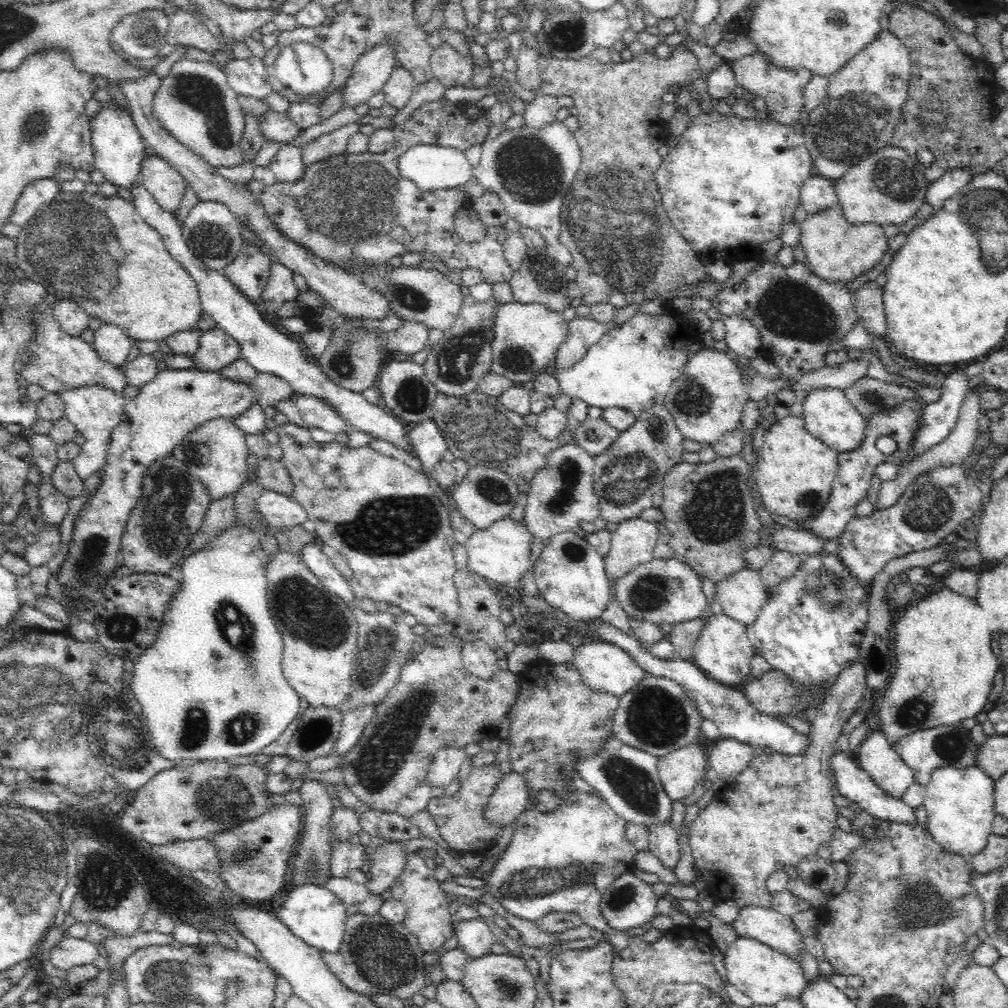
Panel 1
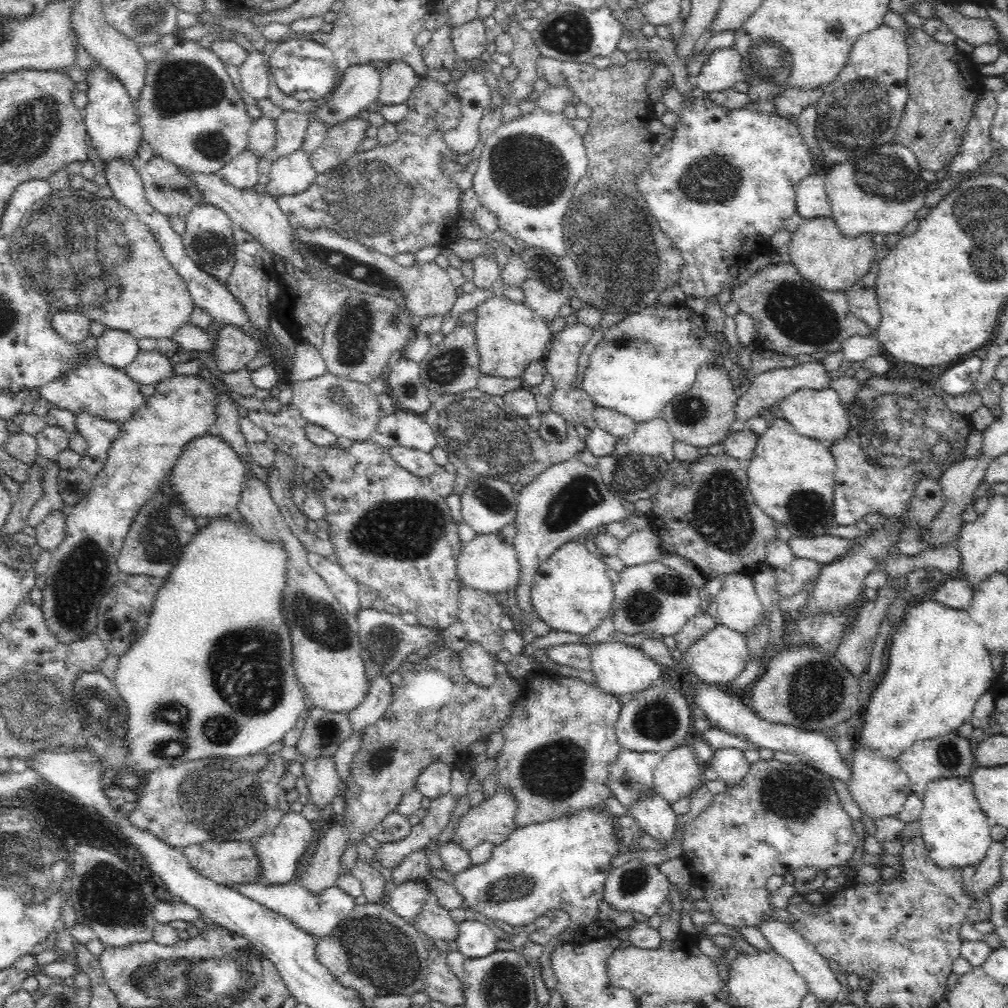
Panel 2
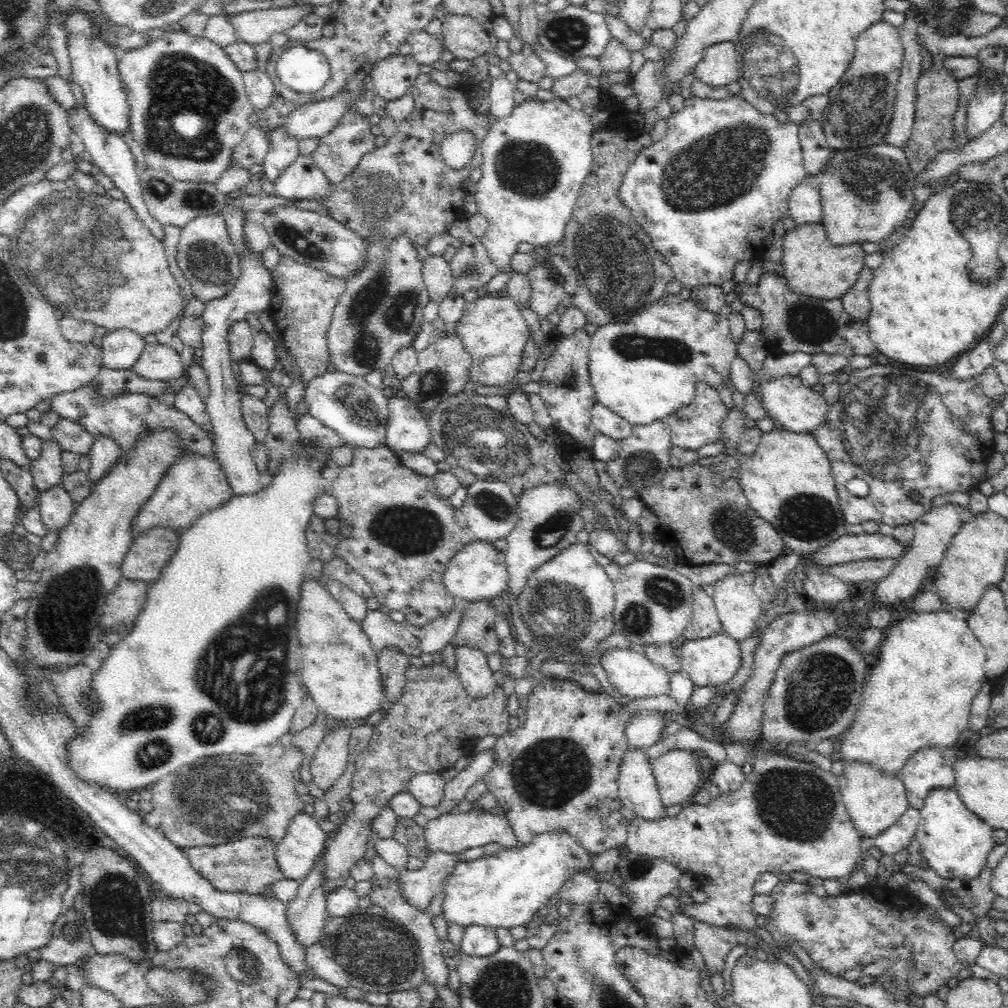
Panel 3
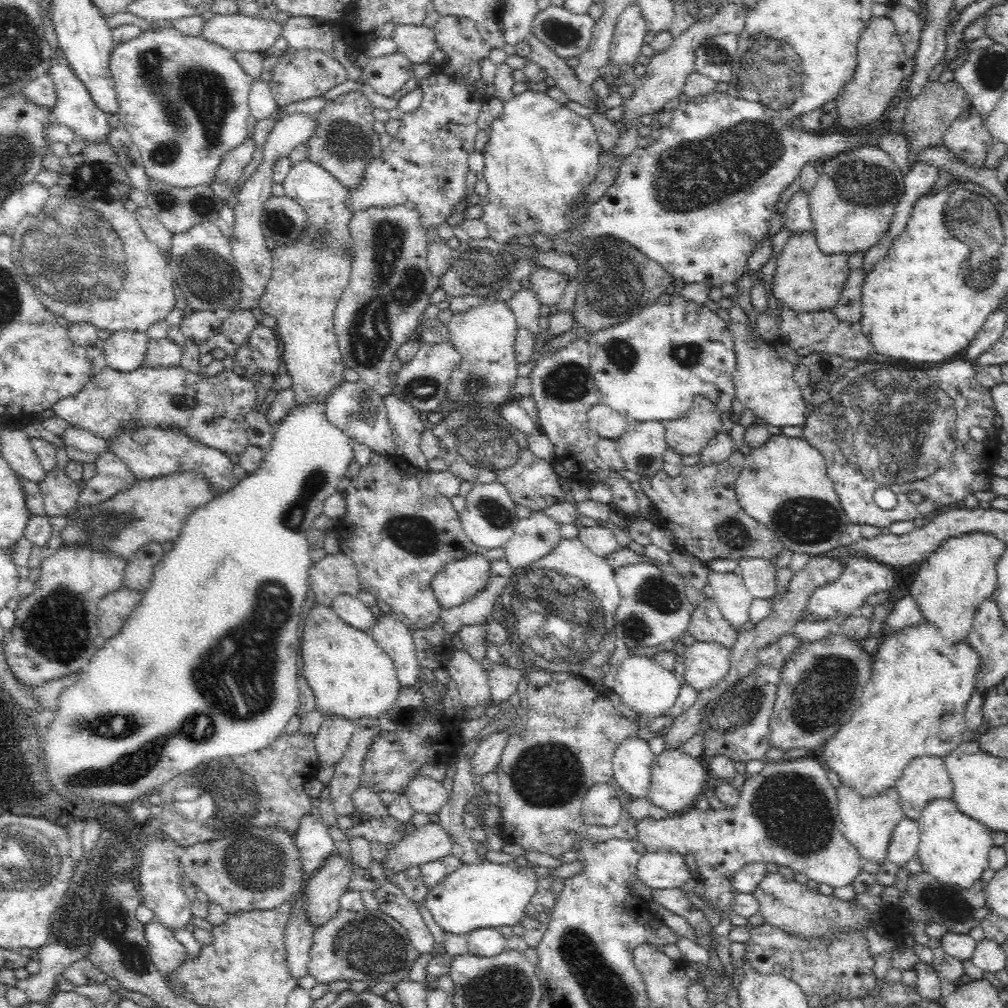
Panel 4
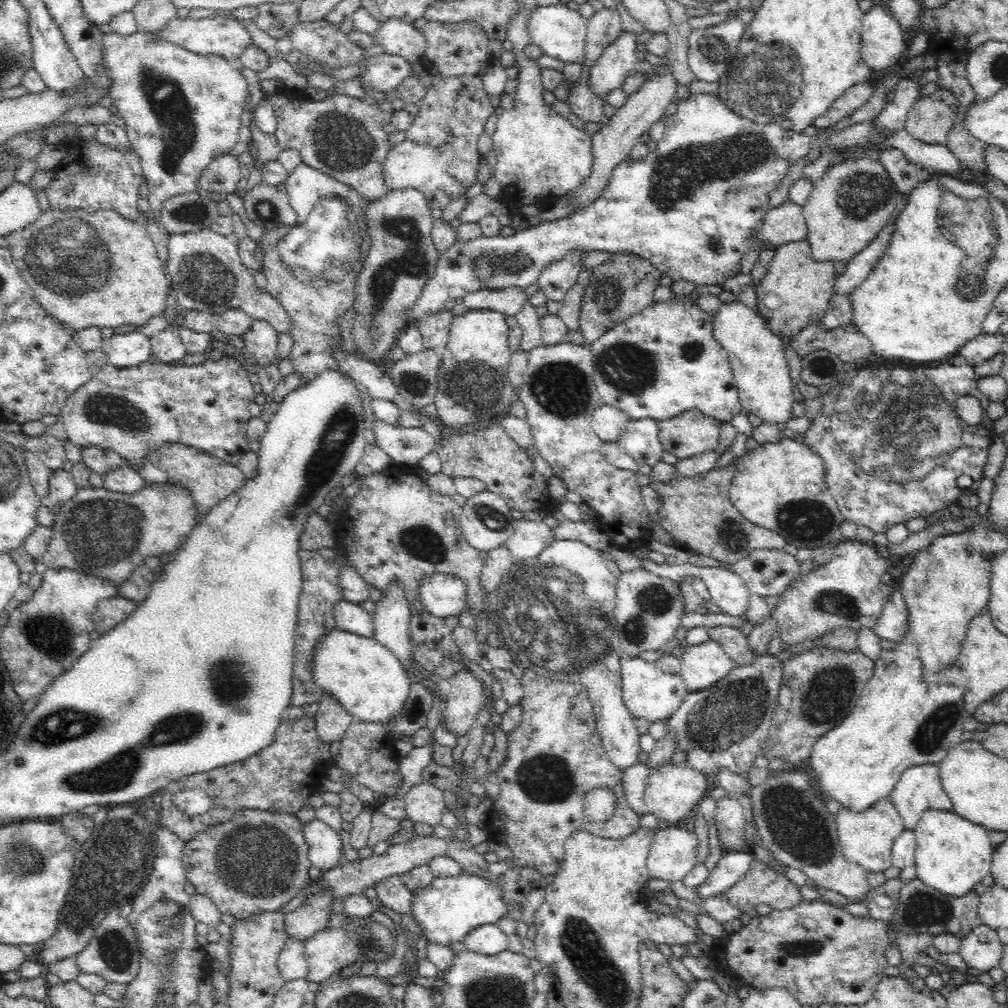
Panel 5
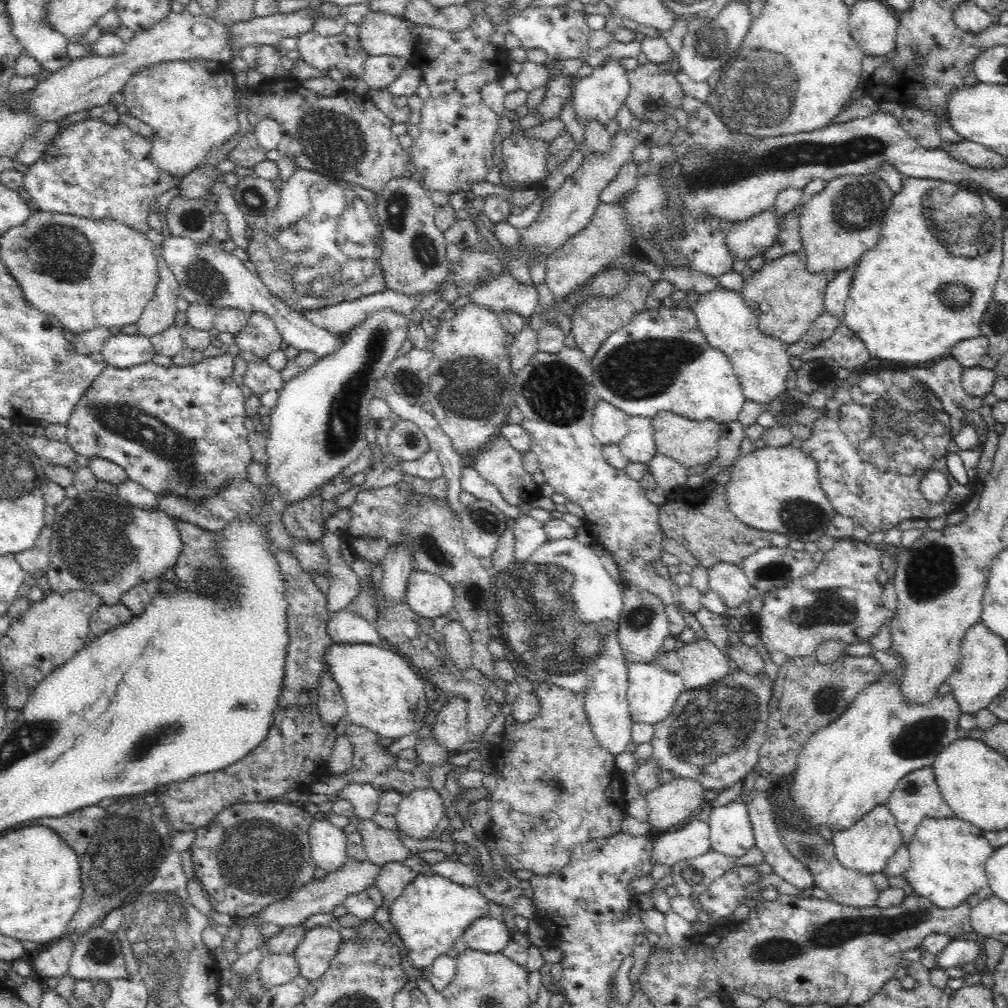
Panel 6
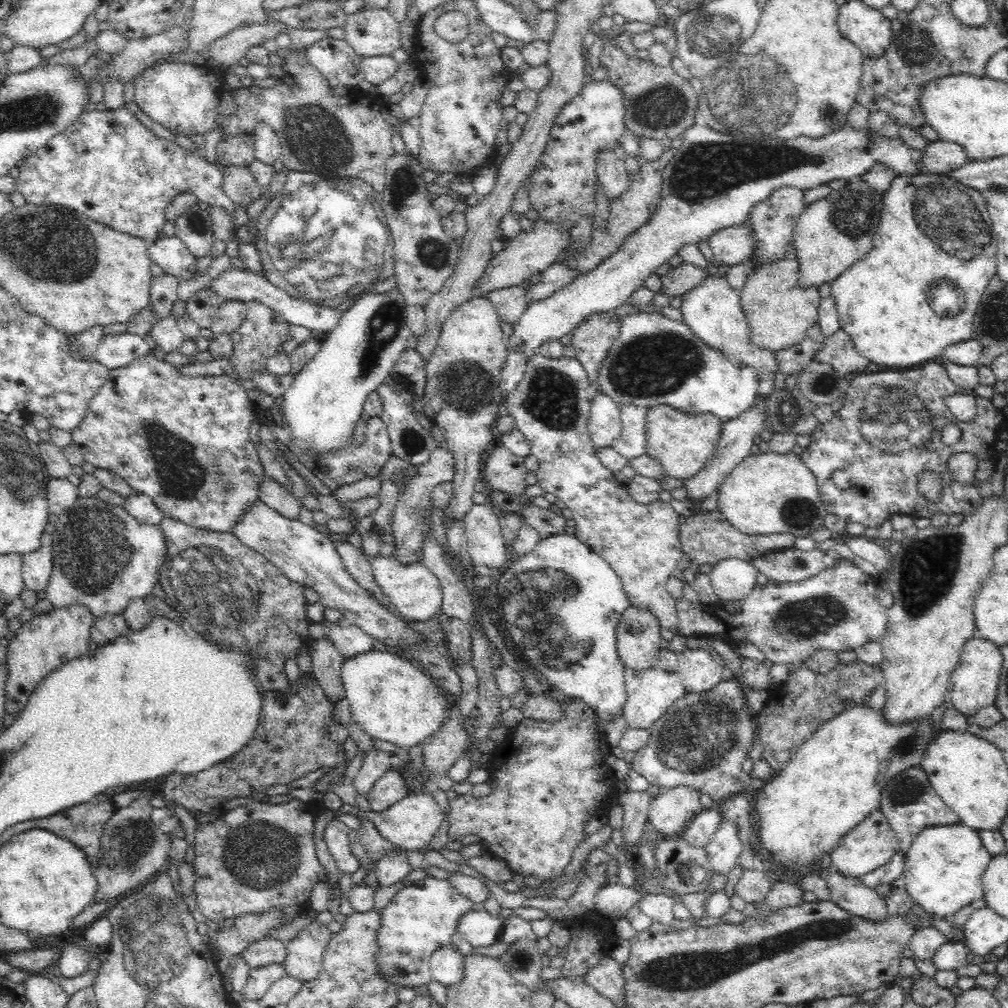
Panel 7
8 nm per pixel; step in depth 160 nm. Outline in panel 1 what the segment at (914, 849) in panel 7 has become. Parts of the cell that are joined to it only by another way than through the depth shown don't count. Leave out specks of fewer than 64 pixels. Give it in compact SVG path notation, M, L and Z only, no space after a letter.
M938 767L925 786L923 802L928 816L926 831L947 854L970 858L987 846L996 817L994 779L980 767Z

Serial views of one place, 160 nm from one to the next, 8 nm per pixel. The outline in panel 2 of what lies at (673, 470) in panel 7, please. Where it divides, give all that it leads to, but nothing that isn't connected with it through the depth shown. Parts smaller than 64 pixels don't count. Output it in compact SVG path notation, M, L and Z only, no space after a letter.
M701 366L695 384L686 393L677 394L661 413L669 425L675 440L701 448L721 443L728 433L730 424L735 420L737 396L729 379L729 372L714 366Z

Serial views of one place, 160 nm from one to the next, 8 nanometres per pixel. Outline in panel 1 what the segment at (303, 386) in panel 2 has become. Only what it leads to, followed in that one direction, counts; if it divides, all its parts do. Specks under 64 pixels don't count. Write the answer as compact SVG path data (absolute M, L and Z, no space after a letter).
M300 395L296 398L296 407L307 427L320 428L325 432L352 433L353 428L340 417L334 407L312 395Z

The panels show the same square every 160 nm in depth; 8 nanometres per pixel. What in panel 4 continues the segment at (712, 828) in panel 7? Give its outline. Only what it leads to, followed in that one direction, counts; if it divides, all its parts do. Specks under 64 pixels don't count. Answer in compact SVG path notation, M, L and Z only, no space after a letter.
M676 851L647 853L638 862L637 877L650 889L681 888L692 879L690 874L685 859Z

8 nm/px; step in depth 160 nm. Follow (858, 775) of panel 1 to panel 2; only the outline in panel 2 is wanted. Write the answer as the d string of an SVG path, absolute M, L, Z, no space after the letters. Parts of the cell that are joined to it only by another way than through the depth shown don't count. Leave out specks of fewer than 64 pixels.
M698 684L694 686L694 698L691 700L699 708L704 710L704 714L708 716L712 722L716 722L721 730L730 732L730 734L744 734L748 742L756 744L757 749L766 748L772 752L789 752L798 757L798 760L810 765L820 772L826 772L828 777L838 778L842 782L850 782L850 768L842 762L838 755L837 744L823 734L798 729L794 726L786 726L778 723L766 722L751 712L743 703L743 700L726 694L724 690L716 688L716 685Z

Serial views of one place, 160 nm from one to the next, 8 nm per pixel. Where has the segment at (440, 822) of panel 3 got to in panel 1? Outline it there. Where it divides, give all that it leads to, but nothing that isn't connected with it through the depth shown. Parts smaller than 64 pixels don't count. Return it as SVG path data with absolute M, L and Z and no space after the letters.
M510 772L498 781L482 814L485 814L487 822L502 830L515 823L528 805L528 785L524 777Z

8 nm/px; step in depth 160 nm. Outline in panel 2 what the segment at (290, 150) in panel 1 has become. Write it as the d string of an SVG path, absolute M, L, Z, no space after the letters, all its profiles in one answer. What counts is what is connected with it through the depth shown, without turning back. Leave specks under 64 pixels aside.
M298 150L271 163L270 180L266 182L266 194L271 197L297 195L305 191L316 179L317 172L309 155Z

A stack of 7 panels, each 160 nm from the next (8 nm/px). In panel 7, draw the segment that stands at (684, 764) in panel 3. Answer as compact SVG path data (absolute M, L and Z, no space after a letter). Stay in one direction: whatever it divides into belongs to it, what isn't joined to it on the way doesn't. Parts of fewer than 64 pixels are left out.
M675 786L652 798L647 818L659 837L679 838L689 823L701 813L700 793L689 786Z

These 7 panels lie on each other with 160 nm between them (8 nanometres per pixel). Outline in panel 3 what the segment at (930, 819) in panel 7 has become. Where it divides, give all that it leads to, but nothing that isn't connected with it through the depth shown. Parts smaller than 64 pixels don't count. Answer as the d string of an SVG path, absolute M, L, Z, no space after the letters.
M922 747L906 761L898 776L904 784L908 806L920 810L931 790L954 787L956 748Z

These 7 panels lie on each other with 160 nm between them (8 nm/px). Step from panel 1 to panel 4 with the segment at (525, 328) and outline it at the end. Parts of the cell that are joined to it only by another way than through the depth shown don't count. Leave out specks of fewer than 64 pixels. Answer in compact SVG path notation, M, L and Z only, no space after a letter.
M486 302L483 305L469 308L467 311L455 312L454 316L447 322L450 344L460 354L461 360L450 374L447 394L452 403L465 406L502 406L512 400L511 388L513 388L517 377L517 360L514 343L517 338L518 323L514 313L506 302Z

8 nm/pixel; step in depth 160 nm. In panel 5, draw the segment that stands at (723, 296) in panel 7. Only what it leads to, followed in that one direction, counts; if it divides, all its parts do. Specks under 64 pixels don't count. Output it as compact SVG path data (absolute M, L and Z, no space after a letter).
M739 299L721 302L719 309L712 314L712 334L728 354L735 386L738 387L740 403L742 403L743 409L754 413L758 418L762 419L763 423L772 425L786 423L791 419L794 386L785 356L787 342L770 331L758 311L742 304Z

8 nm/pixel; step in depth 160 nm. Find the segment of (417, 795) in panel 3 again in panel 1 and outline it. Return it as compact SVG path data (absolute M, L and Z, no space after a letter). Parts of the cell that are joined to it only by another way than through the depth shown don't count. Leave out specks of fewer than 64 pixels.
M446 747L439 750L433 758L426 774L426 783L430 788L446 788L456 779L460 766L468 759L462 747Z

